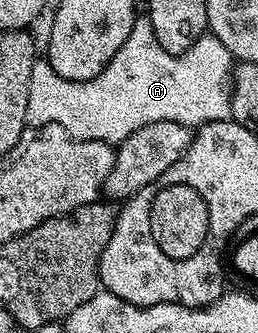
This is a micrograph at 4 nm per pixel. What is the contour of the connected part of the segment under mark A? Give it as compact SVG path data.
M138 18L127 41L116 51L105 70L92 80L94 84L70 81L61 77L46 58L35 59L28 90L27 125L31 128L45 124L64 126L64 130L68 130L75 140L81 140L83 136L102 136L100 142L117 146L128 138L128 134L140 130L140 126L148 126L148 122L180 122L201 126L208 122L231 119L232 57L228 46L224 46L220 38L209 34L202 36L184 54L174 56L158 45L150 19Z

